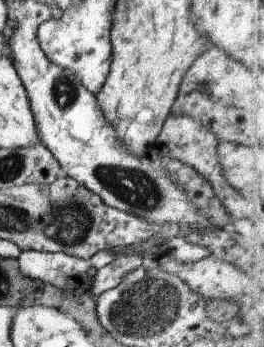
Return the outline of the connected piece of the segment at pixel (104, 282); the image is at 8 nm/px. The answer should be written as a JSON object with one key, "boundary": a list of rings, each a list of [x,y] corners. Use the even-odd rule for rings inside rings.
{"boundary":[[[137,254],[120,256],[115,261],[111,261],[111,263],[96,271],[90,293],[95,298],[98,298],[105,291],[109,291],[120,285],[121,279],[127,273],[135,271],[135,269],[142,267],[143,264],[144,258],[141,258]]]}

